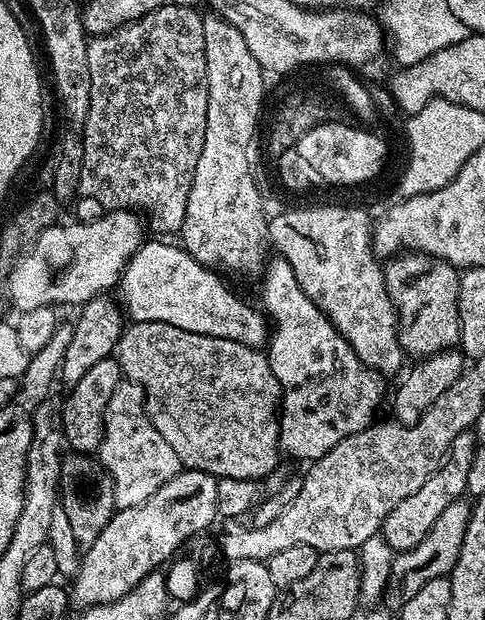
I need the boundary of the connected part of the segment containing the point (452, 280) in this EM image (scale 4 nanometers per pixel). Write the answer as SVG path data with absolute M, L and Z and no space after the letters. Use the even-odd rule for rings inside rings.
M407 251L386 262L383 270L383 278L387 284L389 299L393 303L395 314L399 317L399 342L401 343L404 354L406 354L408 358L422 359L424 357L432 357L434 353L443 353L447 349L453 349L459 345L459 332L461 331L461 323L459 322L459 274L460 270L456 268L456 266L450 265L445 259L437 259L428 253Z

